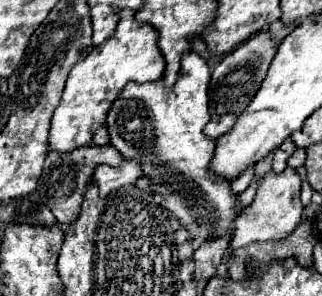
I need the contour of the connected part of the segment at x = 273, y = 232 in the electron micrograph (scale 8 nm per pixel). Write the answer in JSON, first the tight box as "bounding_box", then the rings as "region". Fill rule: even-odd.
{"bounding_box":[230,166,304,250],"region":[[[288,166],[280,174],[268,172],[256,190],[254,202],[234,222],[236,228],[230,242],[230,250],[236,250],[260,240],[284,240],[300,224],[302,210],[304,206],[300,202],[300,176],[296,174],[296,170]]]}

